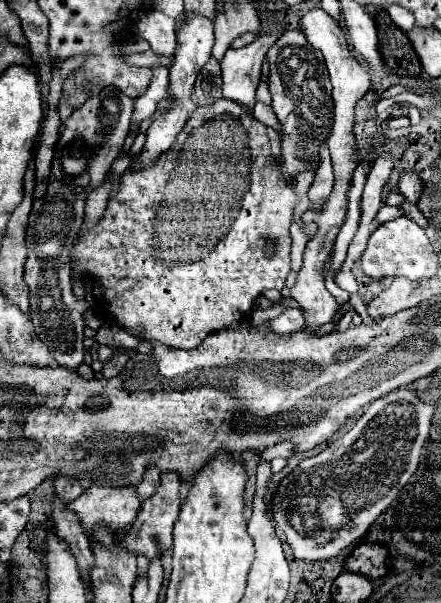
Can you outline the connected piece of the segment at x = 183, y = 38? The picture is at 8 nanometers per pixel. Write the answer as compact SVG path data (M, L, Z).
M185 16L181 30L177 34L177 52L175 52L175 62L169 68L169 104L165 108L157 108L155 120L147 128L147 140L145 146L137 158L137 166L153 166L157 158L165 152L171 150L177 134L183 130L189 114L197 110L197 104L191 100L193 94L193 84L201 68L207 64L211 58L211 48L213 48L213 22L205 16Z

